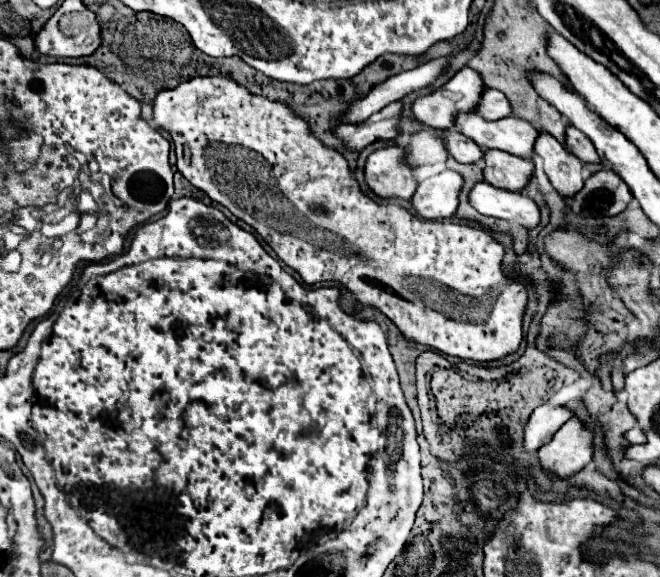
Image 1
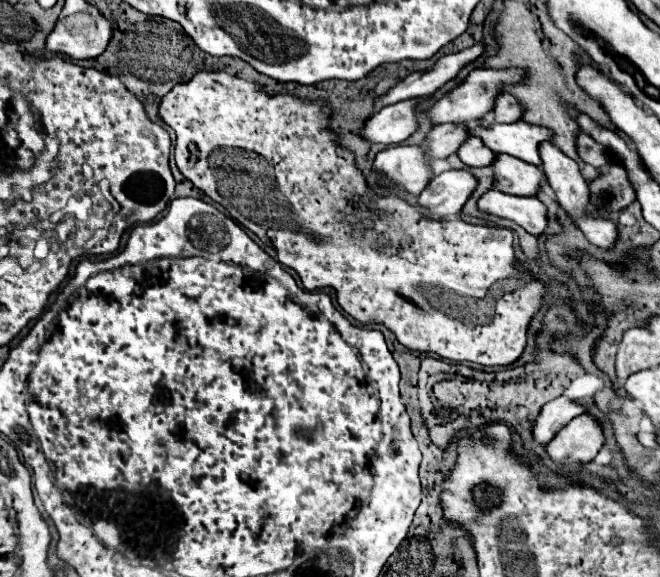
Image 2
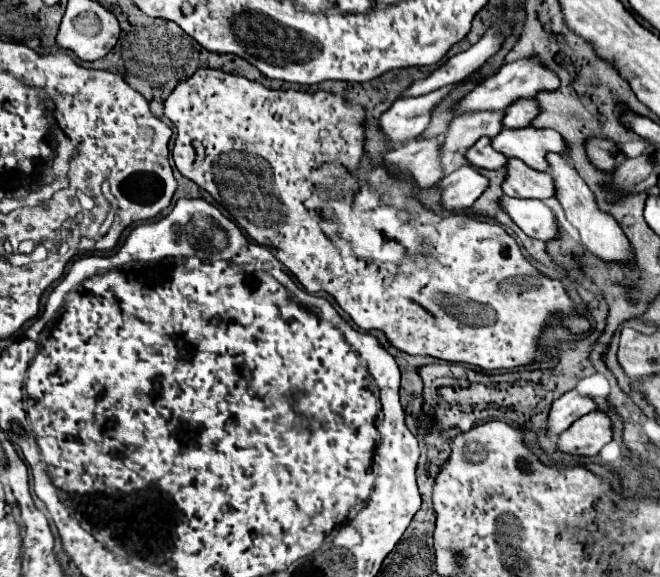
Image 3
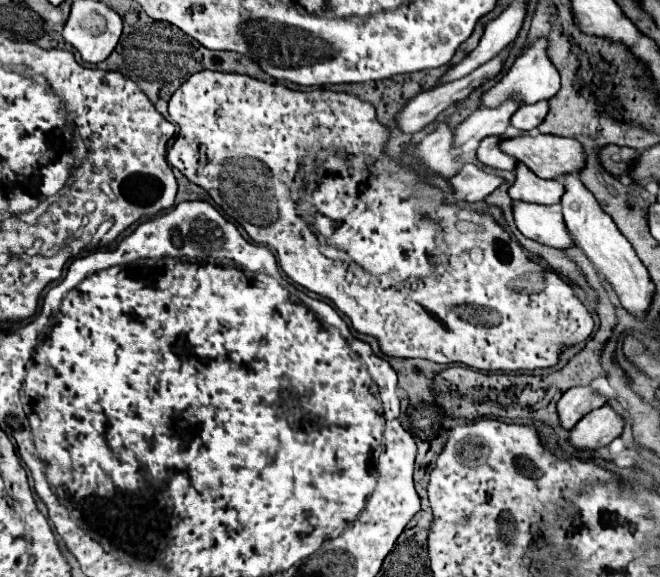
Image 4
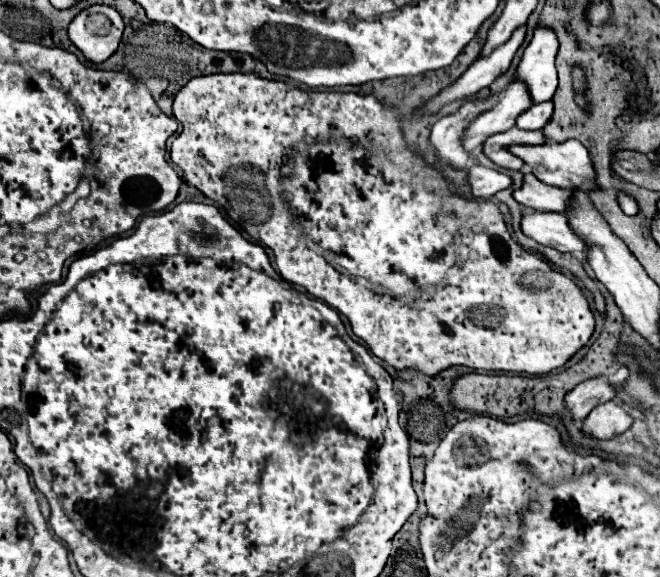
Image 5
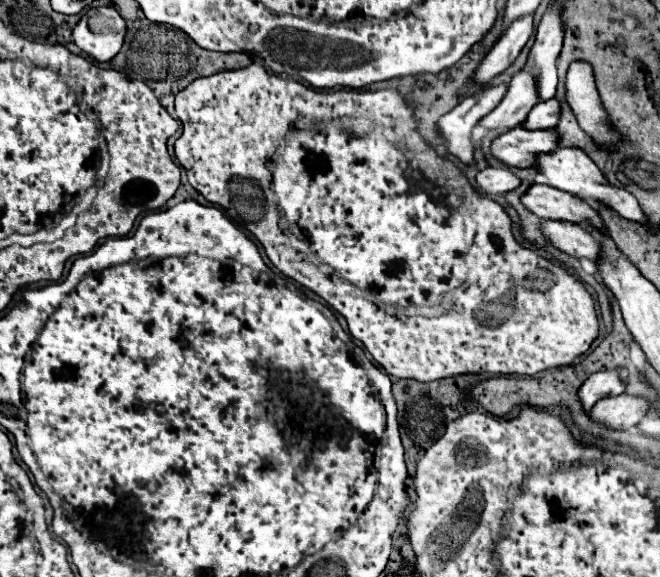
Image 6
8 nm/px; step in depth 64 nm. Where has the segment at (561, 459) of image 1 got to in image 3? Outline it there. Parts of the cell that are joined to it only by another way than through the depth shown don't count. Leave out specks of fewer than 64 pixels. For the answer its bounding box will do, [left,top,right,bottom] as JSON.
[556,412,612,456]

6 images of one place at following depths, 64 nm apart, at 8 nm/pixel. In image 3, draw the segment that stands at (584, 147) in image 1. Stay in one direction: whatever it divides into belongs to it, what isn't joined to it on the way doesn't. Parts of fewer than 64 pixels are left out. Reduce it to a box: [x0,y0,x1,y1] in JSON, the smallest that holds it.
[586,138,620,172]

